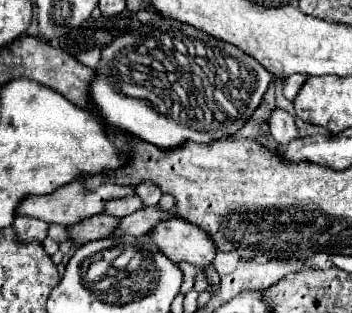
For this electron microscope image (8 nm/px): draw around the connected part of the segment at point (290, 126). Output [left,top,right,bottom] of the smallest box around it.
[268,108,300,146]

